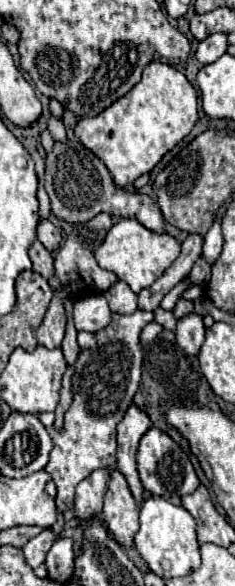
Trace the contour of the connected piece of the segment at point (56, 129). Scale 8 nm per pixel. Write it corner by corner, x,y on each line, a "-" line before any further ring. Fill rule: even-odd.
50,117
50,121
48,121
48,131
50,131
50,135
52,135
54,141
60,141
60,143
66,141
66,129
64,129
64,123
58,121
56,117

